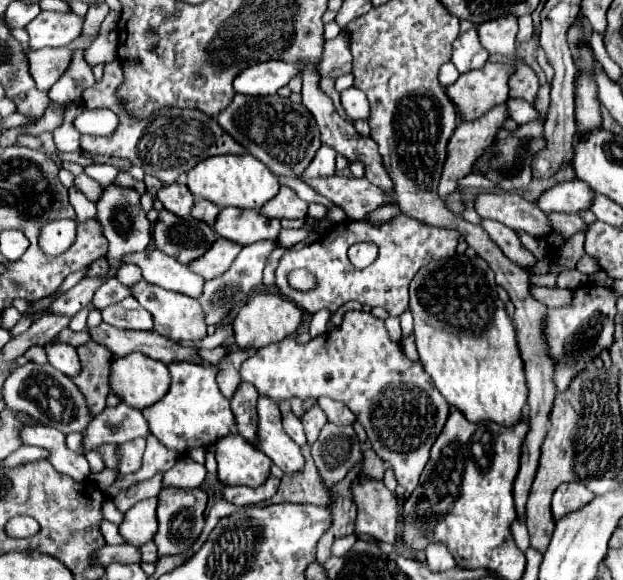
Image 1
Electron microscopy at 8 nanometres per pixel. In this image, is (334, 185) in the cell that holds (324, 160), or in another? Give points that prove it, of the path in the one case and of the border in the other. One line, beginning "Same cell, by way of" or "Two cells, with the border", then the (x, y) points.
Two cells, with the border (305, 178), (311, 179), (318, 177), (329, 177), (333, 176), (334, 173), (338, 172)

